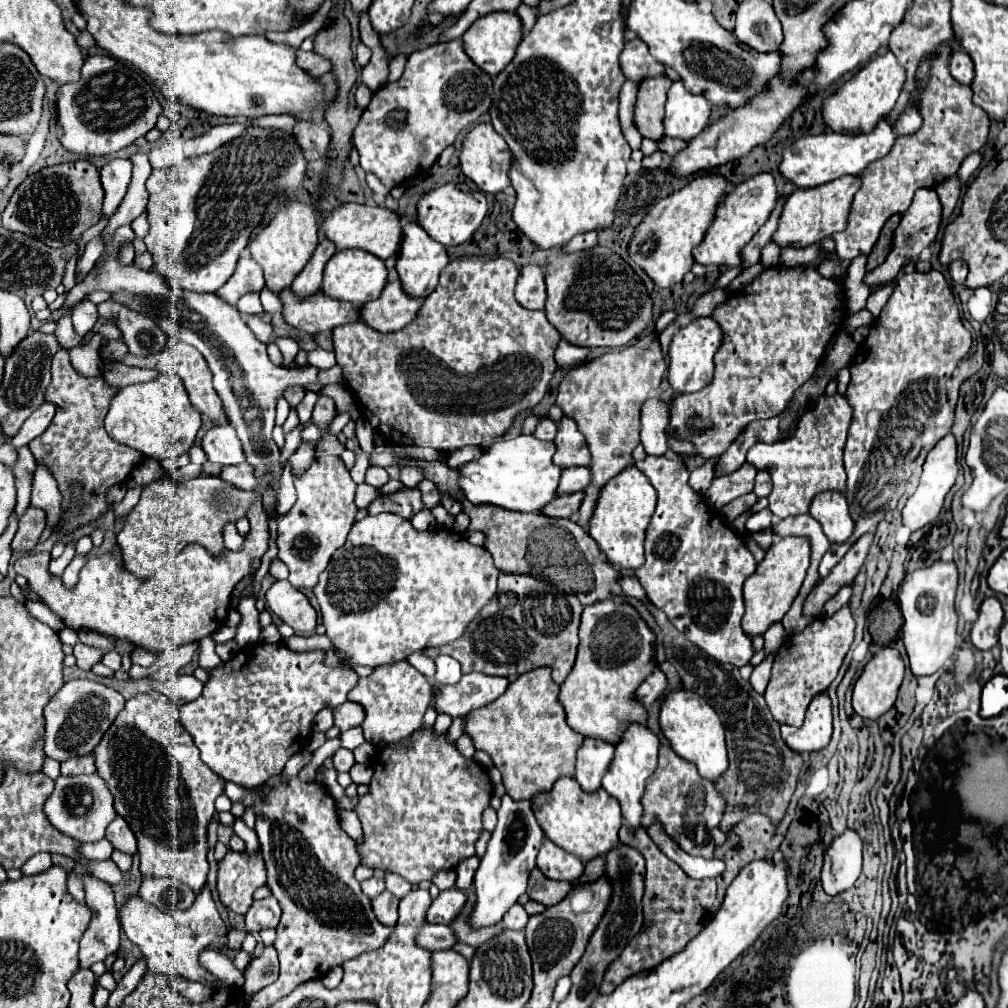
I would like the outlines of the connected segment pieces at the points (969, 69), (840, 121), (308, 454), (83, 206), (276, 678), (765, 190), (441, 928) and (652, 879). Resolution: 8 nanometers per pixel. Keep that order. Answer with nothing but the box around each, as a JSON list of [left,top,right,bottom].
[[950,52,974,86],[822,50,906,134],[290,440,316,474],[2,160,104,248],[180,644,358,790],[692,172,778,268],[418,924,458,952],[600,824,718,994]]

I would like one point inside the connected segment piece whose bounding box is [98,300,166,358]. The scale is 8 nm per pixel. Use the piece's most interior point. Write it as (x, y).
(144, 339)

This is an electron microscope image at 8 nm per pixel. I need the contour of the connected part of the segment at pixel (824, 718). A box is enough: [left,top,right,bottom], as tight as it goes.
[782,692,832,752]

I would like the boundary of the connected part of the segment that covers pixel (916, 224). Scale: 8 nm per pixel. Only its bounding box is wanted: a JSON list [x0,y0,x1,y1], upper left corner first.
[864,188,942,286]

